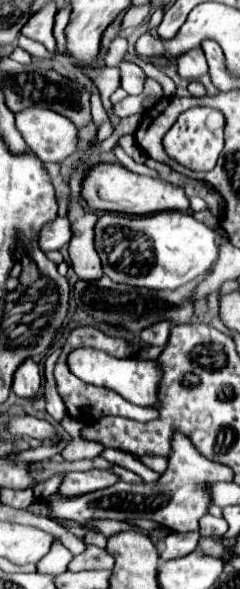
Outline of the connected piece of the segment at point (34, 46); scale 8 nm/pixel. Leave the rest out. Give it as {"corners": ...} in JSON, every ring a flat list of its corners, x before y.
{"corners":[[20,36,20,42,24,42,22,48,26,48,32,56,36,56,36,58,52,58,52,54,42,44,38,44,38,42,34,42,34,40,26,38,26,36]]}

